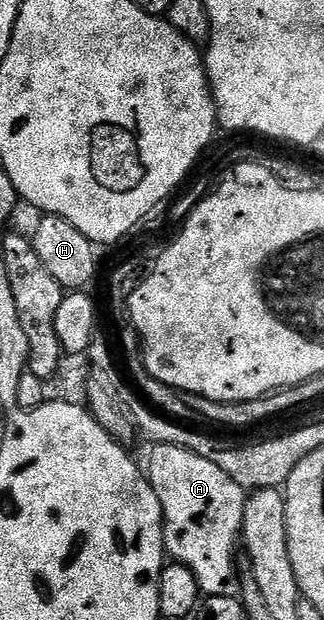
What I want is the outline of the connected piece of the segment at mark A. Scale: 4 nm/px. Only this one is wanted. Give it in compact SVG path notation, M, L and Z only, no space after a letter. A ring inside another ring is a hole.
M160 443L155 445L150 451L150 463L145 463L144 473L150 479L152 488L156 492L156 500L160 500L160 508L162 509L162 535L164 536L164 544L166 545L167 555L173 561L184 564L192 572L192 576L196 576L196 584L199 591L203 595L215 598L216 596L234 596L239 593L238 576L236 573L236 557L234 558L234 549L239 549L240 535L242 532L242 521L244 520L244 508L246 507L247 491L240 488L240 484L236 484L236 480L232 480L232 476L228 476L228 472L223 472L221 468L216 468L216 464L212 464L211 459L205 459L204 456L197 455L196 452L190 451L188 448L177 446L176 444Z

